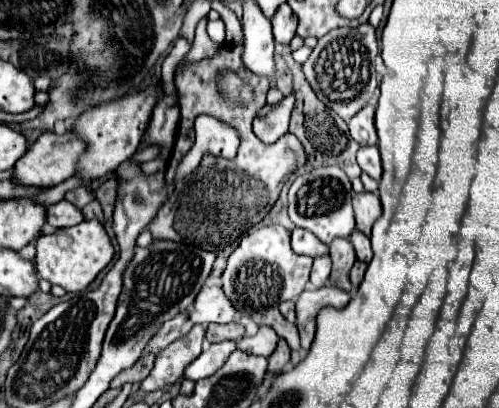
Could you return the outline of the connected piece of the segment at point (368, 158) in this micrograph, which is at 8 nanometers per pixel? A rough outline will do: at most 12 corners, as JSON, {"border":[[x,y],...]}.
{"border":[[361,147],[357,163],[375,181],[381,179],[377,147]]}

